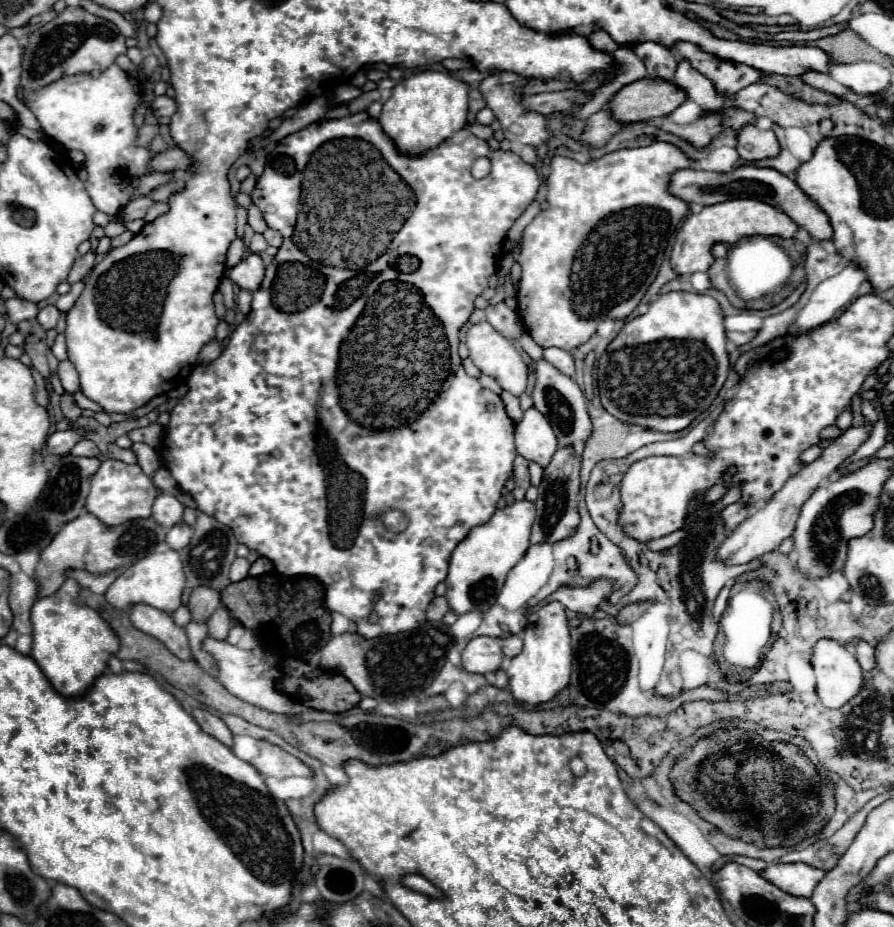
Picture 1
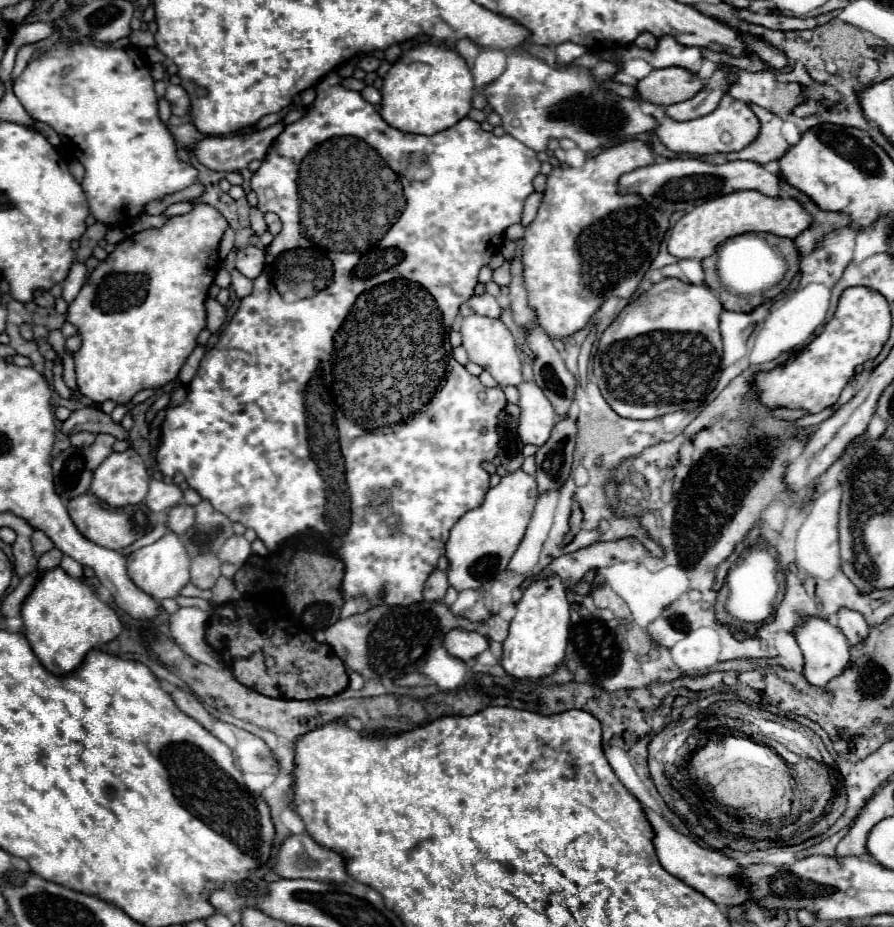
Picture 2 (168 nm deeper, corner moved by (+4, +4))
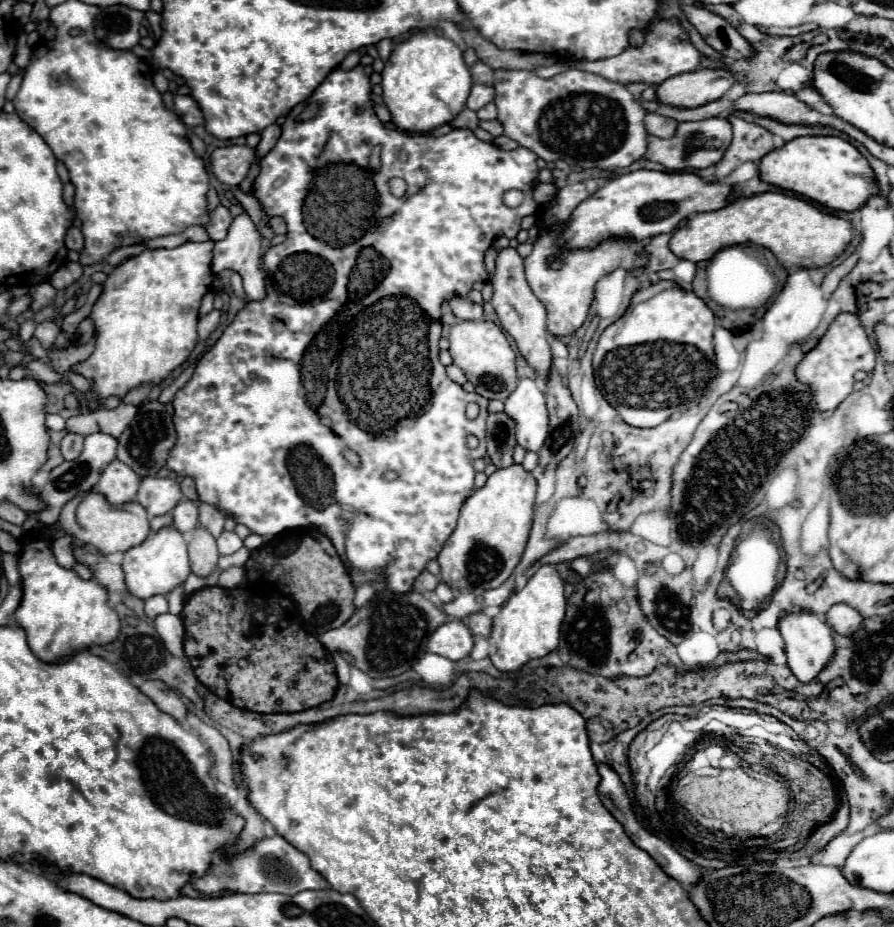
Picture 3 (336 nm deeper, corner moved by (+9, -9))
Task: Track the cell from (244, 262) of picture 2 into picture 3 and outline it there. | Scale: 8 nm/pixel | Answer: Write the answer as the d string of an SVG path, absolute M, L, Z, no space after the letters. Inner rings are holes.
M247 212L239 214L233 218L231 226L229 226L229 234L215 242L215 258L213 258L213 274L219 274L225 268L231 268L235 272L241 274L243 278L243 286L245 286L245 294L249 300L263 300L265 298L265 274L259 268L261 262L261 234L257 230L257 226L253 224L253 220L249 218Z

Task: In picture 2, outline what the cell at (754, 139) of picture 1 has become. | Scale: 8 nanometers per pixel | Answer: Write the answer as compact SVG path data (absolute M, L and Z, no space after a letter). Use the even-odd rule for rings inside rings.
M724 95L720 105L704 117L690 119L690 121L674 121L672 117L666 115L662 105L648 105L650 115L656 119L654 133L658 139L672 151L676 153L690 153L690 155L712 155L712 153L730 153L730 151L740 151L748 147L752 141L756 141L760 133L760 121L754 115L754 111L742 103L732 99L730 95Z

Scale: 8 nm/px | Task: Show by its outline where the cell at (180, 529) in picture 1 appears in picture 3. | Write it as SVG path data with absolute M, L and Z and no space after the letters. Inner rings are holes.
M181 500L171 510L171 516L173 516L173 526L177 530L181 530L183 534L189 532L189 530L193 530L197 526L197 518L199 518L197 502L193 502L193 500Z

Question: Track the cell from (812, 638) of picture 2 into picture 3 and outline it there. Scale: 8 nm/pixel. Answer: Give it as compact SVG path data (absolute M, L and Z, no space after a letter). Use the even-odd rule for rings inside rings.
M799 610L799 612L787 612L779 618L779 632L785 642L785 654L787 654L787 664L791 672L801 682L811 682L825 668L825 662L829 662L835 650L835 642L833 642L829 624L813 612Z

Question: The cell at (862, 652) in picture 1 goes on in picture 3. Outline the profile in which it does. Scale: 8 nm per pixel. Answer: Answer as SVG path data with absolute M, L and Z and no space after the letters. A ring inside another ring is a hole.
M841 602L841 604L835 604L827 612L827 622L839 634L853 634L853 630L857 630L857 626L863 622L863 618L861 618L861 614L853 606Z

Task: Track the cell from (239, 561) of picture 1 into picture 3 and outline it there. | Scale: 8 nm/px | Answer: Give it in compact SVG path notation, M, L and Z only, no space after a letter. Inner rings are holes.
M223 530L221 536L217 538L217 546L219 546L221 554L233 554L233 552L237 552L243 546L243 540L235 532Z

